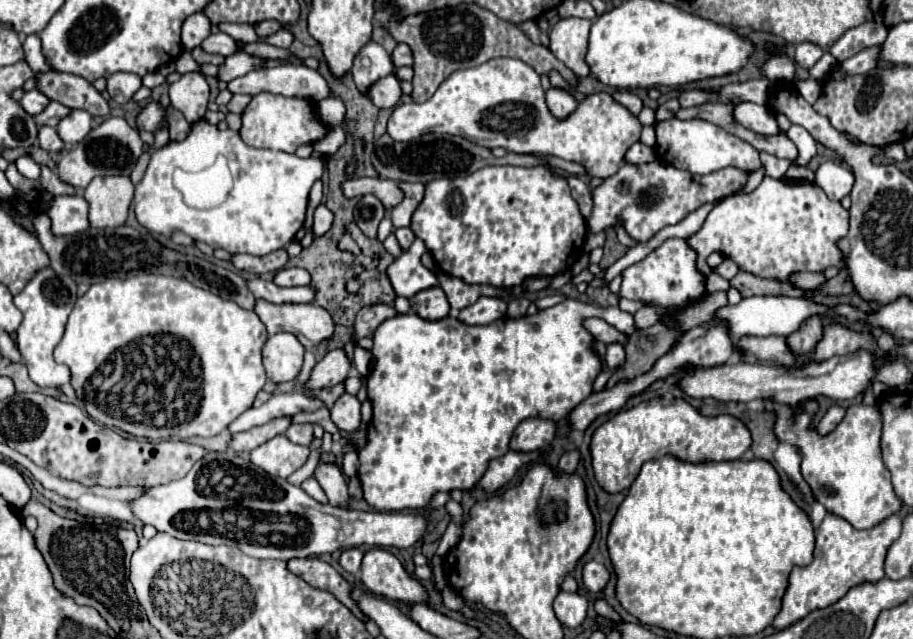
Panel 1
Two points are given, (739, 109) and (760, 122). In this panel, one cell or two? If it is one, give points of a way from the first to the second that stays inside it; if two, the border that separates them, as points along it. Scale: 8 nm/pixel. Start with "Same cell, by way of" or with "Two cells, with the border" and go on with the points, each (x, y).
Same cell, by way of (752, 115)

